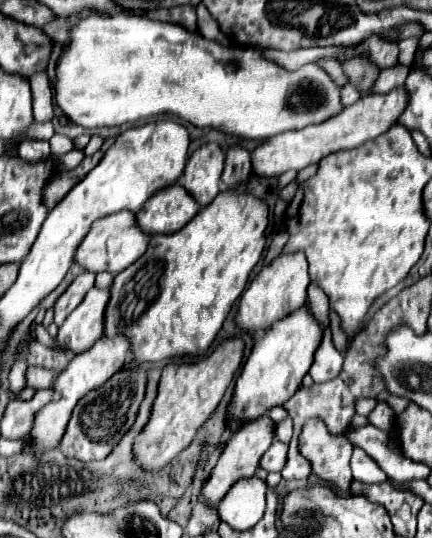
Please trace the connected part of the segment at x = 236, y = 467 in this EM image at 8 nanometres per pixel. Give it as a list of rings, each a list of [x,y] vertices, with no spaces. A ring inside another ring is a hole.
[[[260,416],[256,420],[250,420],[250,422],[244,422],[236,432],[234,436],[228,440],[216,468],[212,470],[208,482],[204,484],[202,492],[200,492],[200,500],[208,500],[208,502],[220,502],[224,498],[224,494],[232,488],[232,484],[240,478],[248,478],[252,476],[258,466],[260,466],[260,460],[264,456],[264,452],[270,448],[270,444],[276,440],[276,422],[270,420],[270,416]]]

